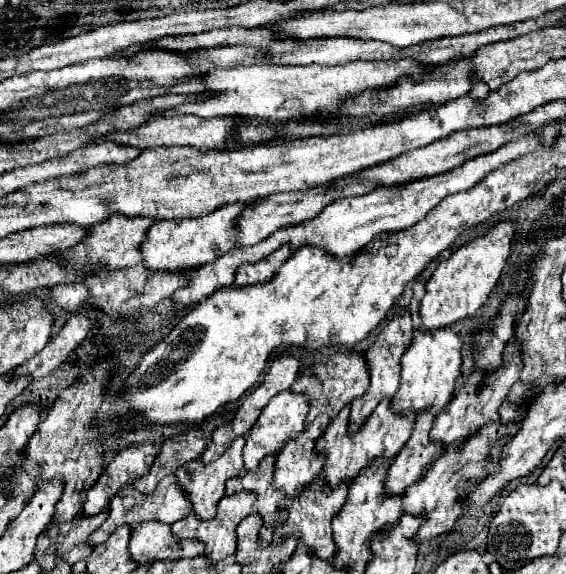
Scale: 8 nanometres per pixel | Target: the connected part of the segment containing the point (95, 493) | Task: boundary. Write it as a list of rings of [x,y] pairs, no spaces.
[[[152,442],[122,450],[90,488],[86,504],[82,508],[82,516],[100,514],[110,504],[114,494],[118,494],[124,486],[132,484],[134,480],[146,476],[156,454],[158,446],[154,446]]]

